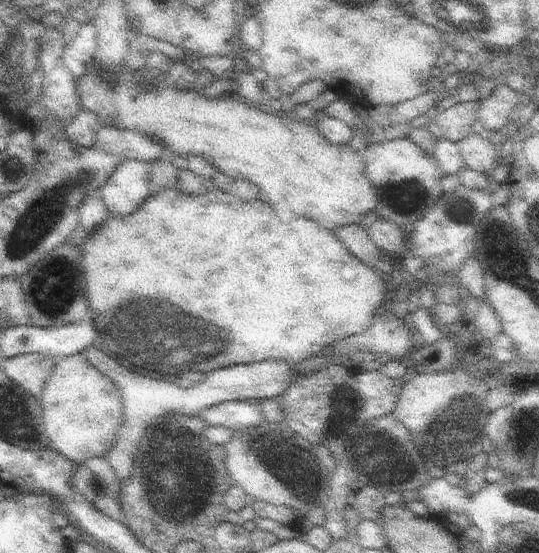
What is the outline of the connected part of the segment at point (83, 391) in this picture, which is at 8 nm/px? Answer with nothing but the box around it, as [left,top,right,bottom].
[40,353,124,465]

